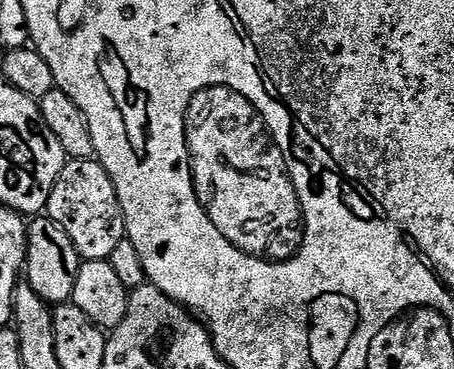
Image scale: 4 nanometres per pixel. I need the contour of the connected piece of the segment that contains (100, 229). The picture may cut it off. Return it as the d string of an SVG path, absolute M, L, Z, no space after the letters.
M97 159L67 160L52 187L45 212L57 225L64 227L83 261L109 261L112 250L127 240L126 220L116 187L112 179L108 179L108 171L104 171Z

